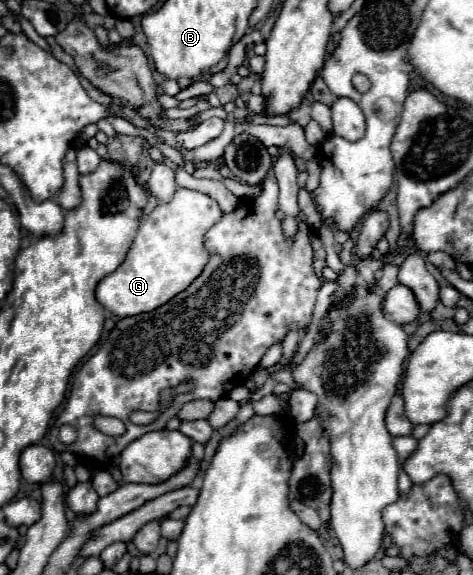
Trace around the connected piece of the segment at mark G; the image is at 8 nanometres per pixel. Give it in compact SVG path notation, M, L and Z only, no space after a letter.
M180 188L170 202L156 206L152 214L140 222L138 236L134 238L126 260L118 270L100 280L96 288L98 302L118 318L150 312L166 304L200 276L210 258L208 248L204 246L204 234L220 218L222 210L216 200L208 194Z

